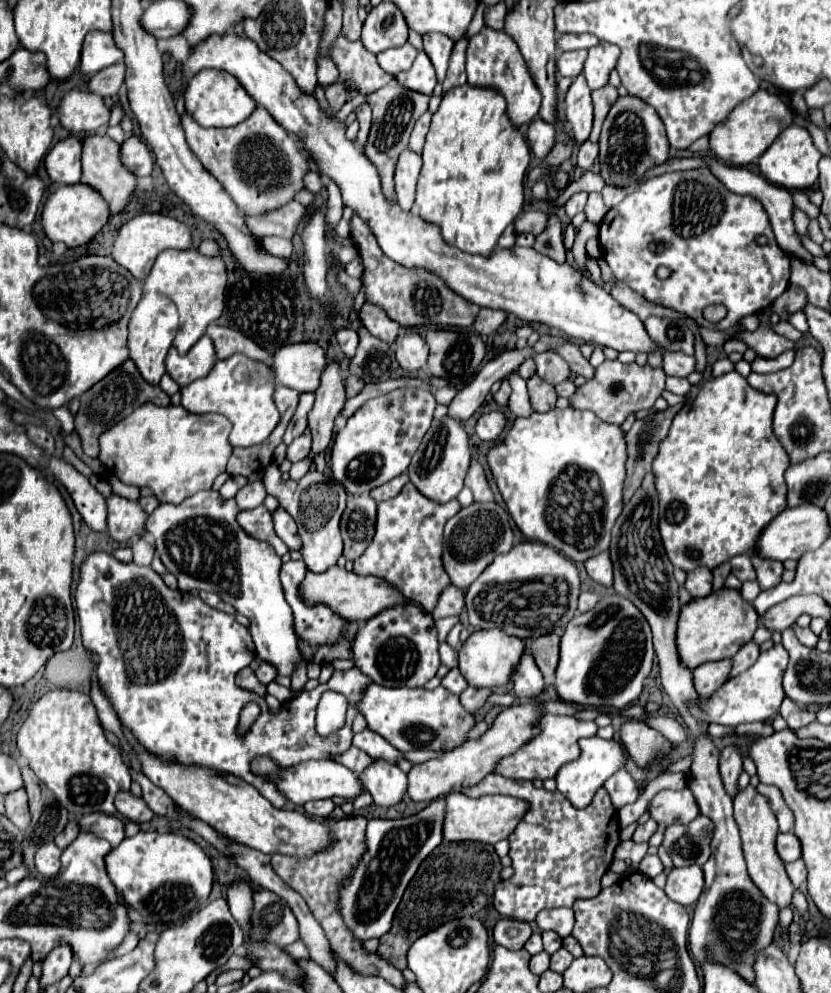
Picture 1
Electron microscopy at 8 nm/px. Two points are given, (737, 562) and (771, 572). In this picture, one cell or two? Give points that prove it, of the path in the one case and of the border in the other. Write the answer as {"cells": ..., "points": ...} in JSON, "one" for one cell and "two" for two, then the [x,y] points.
{"cells":"two","points":[[750,555],[752,563],[754,564],[754,569],[757,573],[757,580]]}

